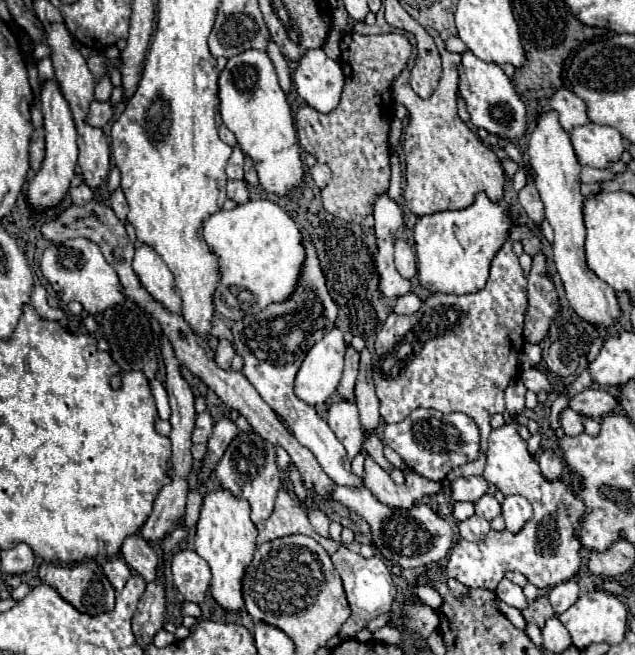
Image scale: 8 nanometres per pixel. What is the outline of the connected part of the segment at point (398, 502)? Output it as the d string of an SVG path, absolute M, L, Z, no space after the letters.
M366 455L366 473L364 473L364 485L376 495L376 499L388 507L398 509L410 509L418 499L434 495L440 491L438 481L430 481L416 471L412 471L412 481L406 479L404 485L396 485L390 475L370 457Z

